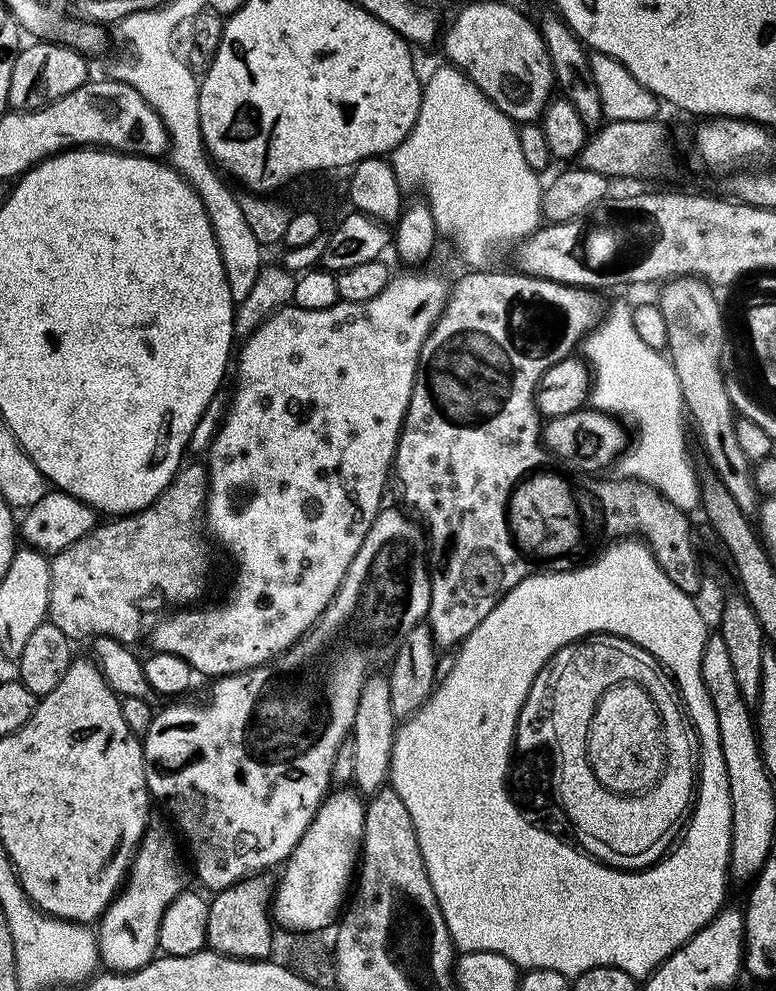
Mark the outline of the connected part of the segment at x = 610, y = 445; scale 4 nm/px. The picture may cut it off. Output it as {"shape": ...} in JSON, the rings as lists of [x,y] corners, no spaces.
{"shape":[[[585,406],[570,414],[551,417],[543,425],[542,443],[551,455],[553,452],[565,464],[563,465],[565,469],[581,468],[584,472],[596,472],[607,464],[615,465],[619,461],[620,453],[630,443],[629,433],[627,436],[624,431],[626,431],[625,425],[615,416]]]}

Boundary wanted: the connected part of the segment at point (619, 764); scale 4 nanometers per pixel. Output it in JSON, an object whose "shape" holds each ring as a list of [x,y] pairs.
{"shape":[[[631,682],[607,688],[588,727],[588,761],[598,782],[621,794],[646,792],[660,779],[665,755],[660,712],[649,692]]]}

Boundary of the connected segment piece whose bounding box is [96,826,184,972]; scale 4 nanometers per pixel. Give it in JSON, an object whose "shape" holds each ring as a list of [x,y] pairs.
{"shape":[[[156,826],[149,827],[140,841],[123,888],[103,913],[96,928],[101,963],[107,969],[134,972],[151,963],[157,955],[162,914],[184,888],[182,872],[173,861],[175,854],[171,836]]]}

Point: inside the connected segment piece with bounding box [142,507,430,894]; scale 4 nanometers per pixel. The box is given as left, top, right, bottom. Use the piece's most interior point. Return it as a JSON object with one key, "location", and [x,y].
{"location":[243,772]}

